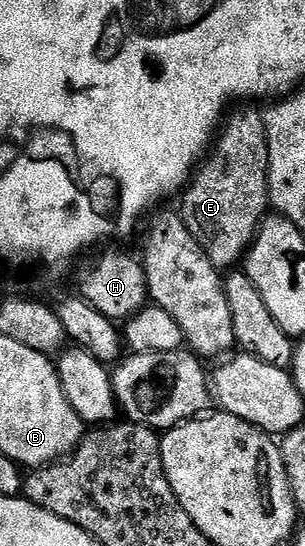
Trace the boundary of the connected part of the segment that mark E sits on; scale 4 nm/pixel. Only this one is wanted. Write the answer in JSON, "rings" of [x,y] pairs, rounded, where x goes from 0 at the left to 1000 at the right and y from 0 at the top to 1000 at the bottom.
{"rings":[[[777,200],[734,216],[679,286],[636,308],[633,322],[590,355],[587,388],[613,423],[652,445],[666,467],[718,496],[751,496],[800,480],[856,407],[885,388],[882,372],[882,264],[869,238],[869,211],[843,200]]]}

